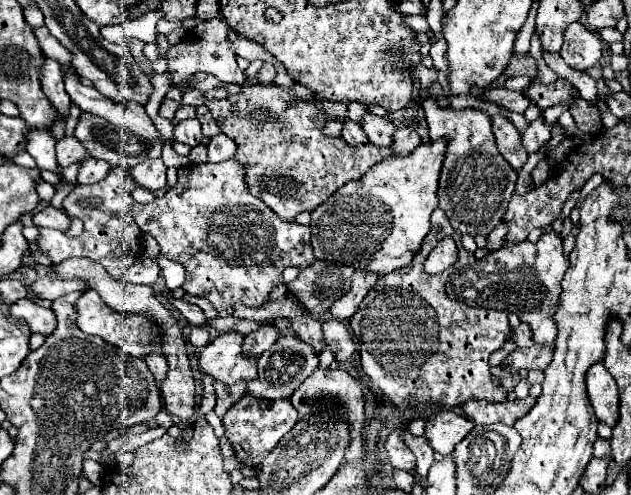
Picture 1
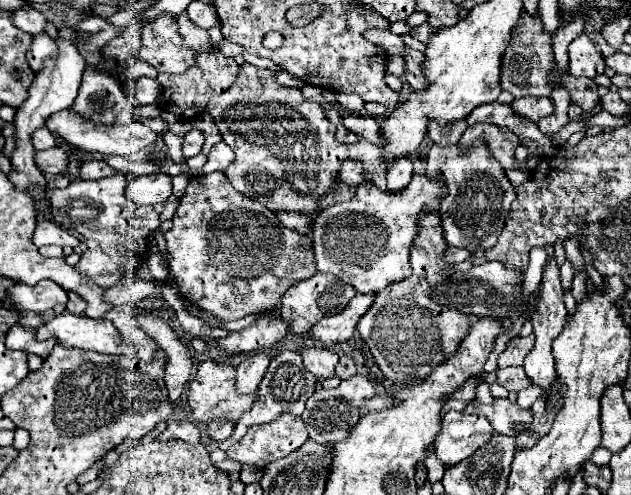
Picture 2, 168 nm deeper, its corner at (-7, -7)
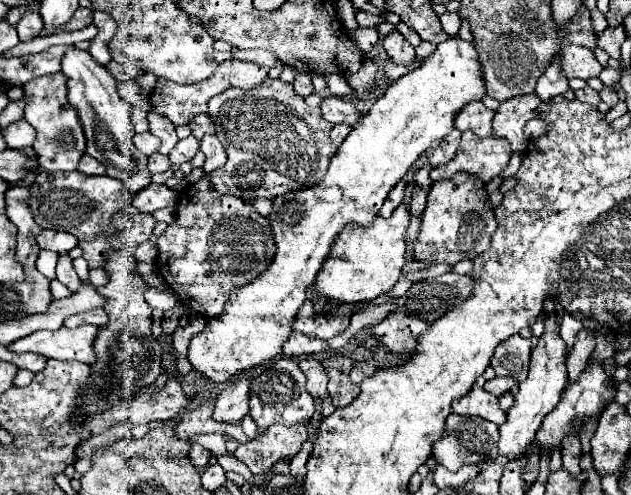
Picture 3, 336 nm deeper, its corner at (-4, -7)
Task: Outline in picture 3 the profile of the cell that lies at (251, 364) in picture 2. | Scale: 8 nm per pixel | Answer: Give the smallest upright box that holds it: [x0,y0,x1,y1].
[213,380,249,424]

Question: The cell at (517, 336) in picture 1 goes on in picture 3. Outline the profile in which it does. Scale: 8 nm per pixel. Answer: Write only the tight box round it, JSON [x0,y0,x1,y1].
[491,334,531,382]

